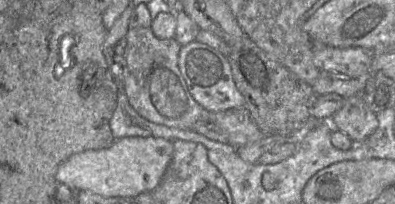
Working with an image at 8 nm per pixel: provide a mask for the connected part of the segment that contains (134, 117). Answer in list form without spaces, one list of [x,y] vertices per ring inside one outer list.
[[[121,85],[118,89],[117,106],[110,120],[110,127],[115,140],[124,137],[155,136],[170,141],[184,140],[200,143],[207,150],[219,150],[224,153],[237,151],[233,145],[211,140],[195,130],[178,129],[148,121],[131,106]]]

